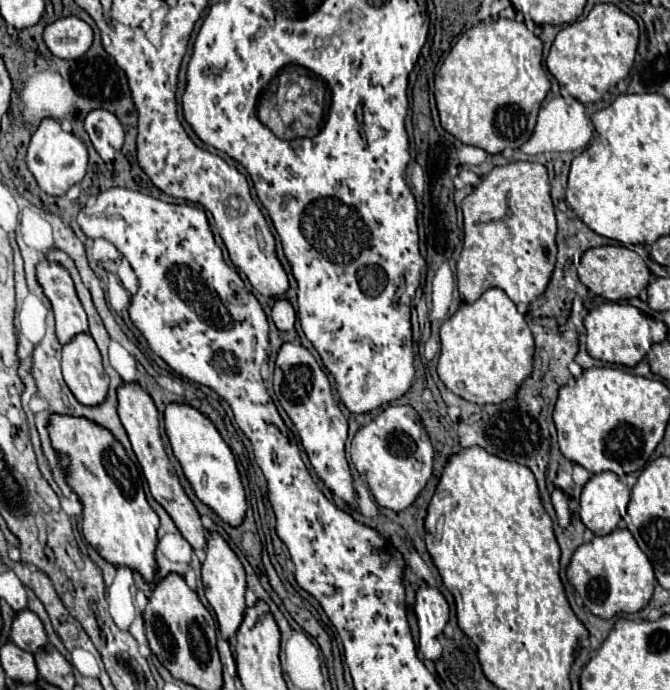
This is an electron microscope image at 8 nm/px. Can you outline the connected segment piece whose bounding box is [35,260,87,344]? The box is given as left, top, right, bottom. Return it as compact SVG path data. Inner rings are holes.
M43 260L37 264L37 282L51 302L57 326L57 338L61 344L69 342L73 334L87 332L87 316L75 294L69 272L59 262Z

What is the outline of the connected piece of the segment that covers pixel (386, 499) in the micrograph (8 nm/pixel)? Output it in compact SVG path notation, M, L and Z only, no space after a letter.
M387 406L351 442L351 460L379 506L401 512L409 508L433 474L433 446L413 406Z

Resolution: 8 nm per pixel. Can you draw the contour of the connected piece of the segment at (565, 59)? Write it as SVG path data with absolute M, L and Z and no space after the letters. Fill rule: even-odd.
M597 4L587 18L565 26L551 46L547 68L561 86L561 92L583 104L597 102L603 92L623 80L637 54L639 28L637 22L613 4Z

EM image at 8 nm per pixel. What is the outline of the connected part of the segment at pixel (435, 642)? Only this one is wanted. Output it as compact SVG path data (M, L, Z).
M421 586L417 590L415 614L419 620L419 632L421 632L419 648L425 658L437 660L441 656L439 636L449 618L449 606L447 606L443 594L437 588Z

